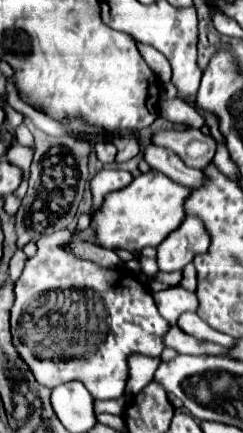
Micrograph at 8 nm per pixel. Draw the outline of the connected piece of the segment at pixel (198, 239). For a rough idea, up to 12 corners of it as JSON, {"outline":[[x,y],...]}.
{"outline":[[188,216],[156,250],[160,272],[208,252],[200,218]]}

